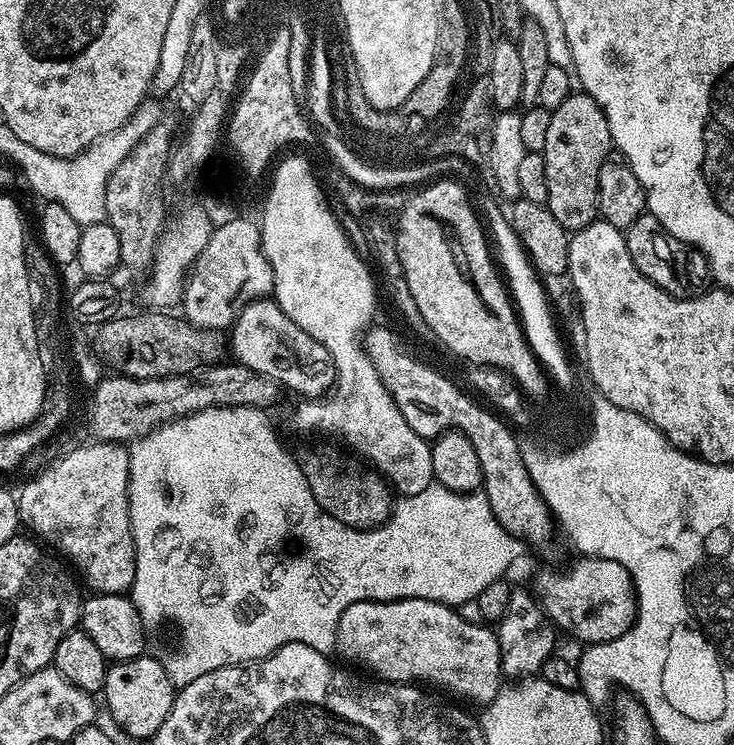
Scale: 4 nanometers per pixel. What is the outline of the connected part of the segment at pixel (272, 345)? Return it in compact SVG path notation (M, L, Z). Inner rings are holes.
M272 298L250 302L231 321L230 356L235 363L279 381L287 391L289 388L297 392L300 398L326 396L336 382L336 367L332 365L330 350L306 334Z

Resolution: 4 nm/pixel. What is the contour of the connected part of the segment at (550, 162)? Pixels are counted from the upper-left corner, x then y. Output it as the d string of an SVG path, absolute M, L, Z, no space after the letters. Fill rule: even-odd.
M583 90L573 91L572 95L562 102L562 106L552 109L550 130L546 134L544 161L546 162L546 194L548 209L554 218L569 233L575 234L586 226L590 226L598 216L596 199L598 198L598 170L602 170L602 162L613 151L614 145L608 119L603 110L594 102L594 98Z

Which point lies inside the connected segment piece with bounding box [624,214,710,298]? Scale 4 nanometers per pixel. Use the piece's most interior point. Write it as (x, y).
(656, 255)

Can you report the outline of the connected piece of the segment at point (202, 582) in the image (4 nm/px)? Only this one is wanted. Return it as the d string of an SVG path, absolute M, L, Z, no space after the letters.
M283 443L276 447L276 496L260 496L260 500L252 500L252 504L236 504L236 508L220 508L216 500L204 500L208 492L192 492L188 488L188 496L184 496L184 488L180 488L180 496L172 500L172 504L164 504L164 488L152 488L152 464L140 464L136 472L128 472L128 513L132 537L136 547L136 569L134 582L130 589L130 599L138 610L142 622L149 629L160 628L169 620L176 624L180 631L180 649L172 652L168 660L163 661L166 674L173 685L183 686L194 682L194 678L202 678L202 674L210 674L210 670L224 668L228 664L247 664L249 660L261 660L278 651L283 644L302 642L314 650L328 654L336 647L336 627L338 618L346 610L346 606L354 606L354 602L363 600L433 600L439 604L458 606L467 600L475 600L490 582L501 579L504 571L520 556L521 541L517 540L500 525L498 518L490 510L490 502L480 492L455 492L446 490L442 485L433 482L422 490L422 494L405 496L395 501L392 515L379 528L351 528L338 518L326 514L322 506L314 498L310 486L306 482L304 472L300 469L297 457L288 453Z

